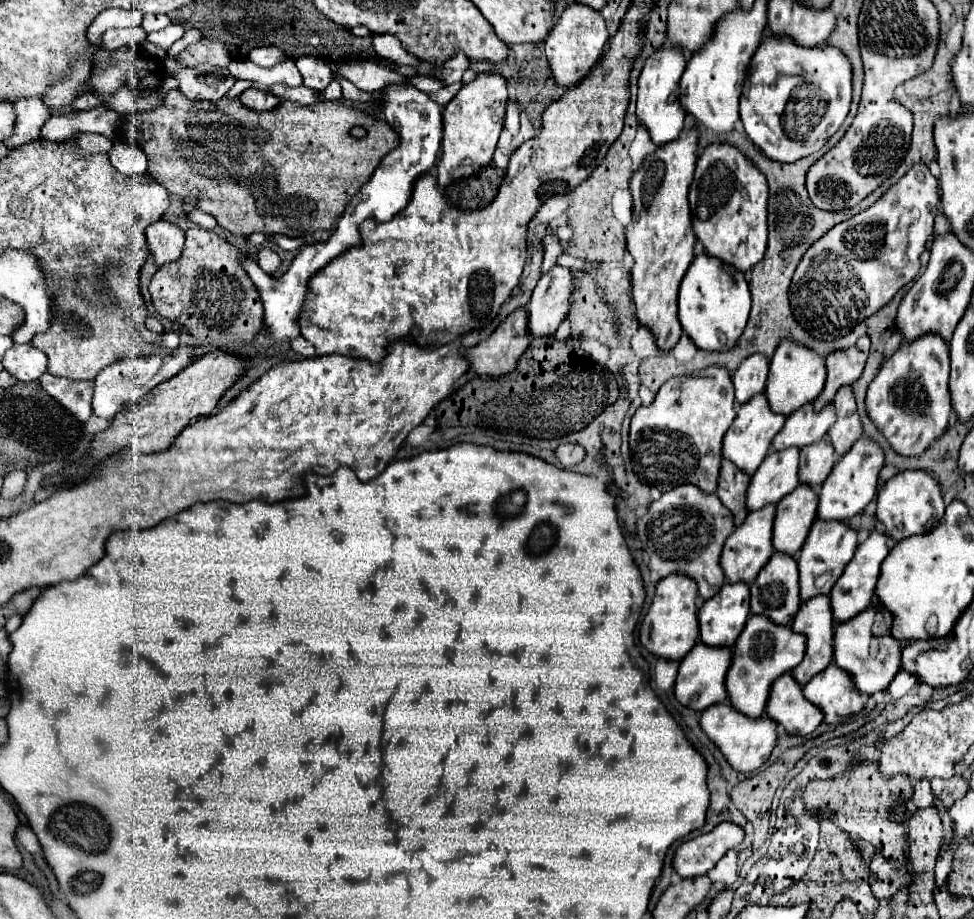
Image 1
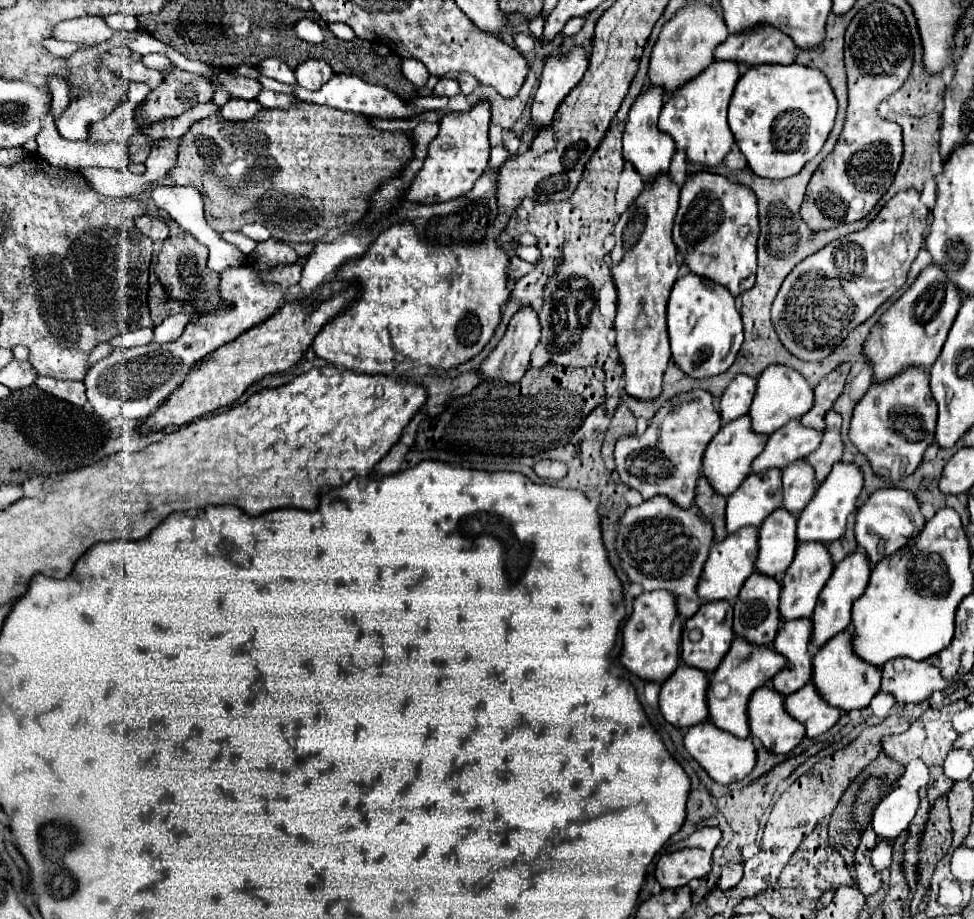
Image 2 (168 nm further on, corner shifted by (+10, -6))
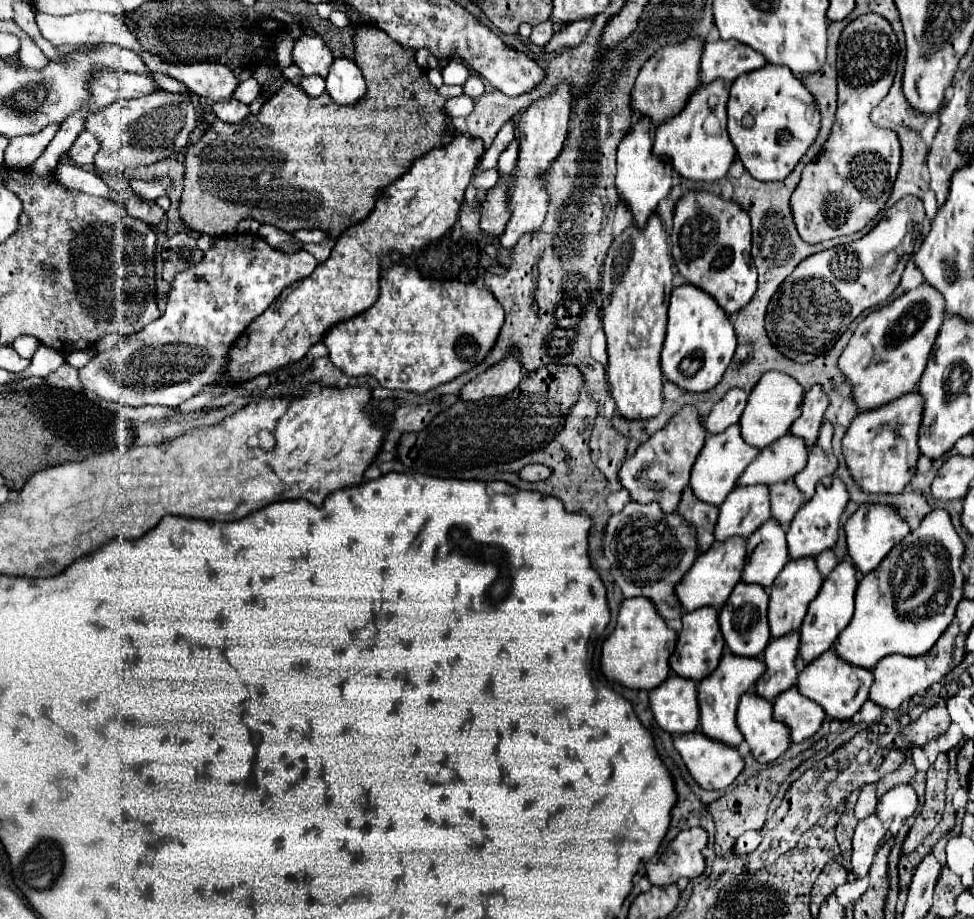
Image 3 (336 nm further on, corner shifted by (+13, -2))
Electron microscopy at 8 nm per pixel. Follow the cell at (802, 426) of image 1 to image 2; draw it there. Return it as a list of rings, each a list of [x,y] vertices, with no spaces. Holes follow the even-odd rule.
[[[790,420],[784,428],[768,438],[762,454],[752,462],[752,472],[764,472],[768,468],[786,468],[798,458],[806,458],[820,446],[822,432],[806,428],[800,420]]]

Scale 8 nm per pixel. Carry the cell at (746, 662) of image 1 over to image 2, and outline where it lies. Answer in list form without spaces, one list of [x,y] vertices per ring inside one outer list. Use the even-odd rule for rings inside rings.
[[[736,636],[728,654],[724,656],[724,660],[720,662],[720,666],[716,668],[716,672],[712,676],[713,685],[708,690],[710,720],[718,728],[722,728],[738,738],[748,738],[750,726],[748,726],[748,710],[746,708],[748,708],[750,696],[756,688],[768,684],[772,680],[772,676],[776,672],[780,672],[780,668],[784,668],[784,666],[786,666],[784,656],[780,656],[774,648],[758,646],[758,644],[752,644],[752,642]],[[714,682],[718,682],[718,684],[714,684]]]

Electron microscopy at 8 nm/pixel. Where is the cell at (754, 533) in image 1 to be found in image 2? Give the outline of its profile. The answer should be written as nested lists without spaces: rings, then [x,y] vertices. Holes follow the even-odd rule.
[[[744,526],[734,534],[728,534],[726,540],[716,542],[710,548],[710,556],[704,564],[704,572],[700,578],[700,598],[706,602],[712,600],[728,600],[734,602],[744,580],[754,572],[754,562],[758,558],[758,528]]]

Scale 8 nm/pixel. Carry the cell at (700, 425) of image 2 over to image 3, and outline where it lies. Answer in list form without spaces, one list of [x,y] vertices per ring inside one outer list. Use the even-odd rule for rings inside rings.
[[[685,408],[685,412],[677,412],[677,416],[657,434],[653,434],[647,442],[643,442],[635,456],[625,458],[619,470],[619,482],[629,492],[633,502],[651,504],[657,502],[663,512],[675,512],[683,488],[689,484],[689,474],[695,458],[699,456],[705,440],[705,428],[701,420],[693,416],[693,408]]]

